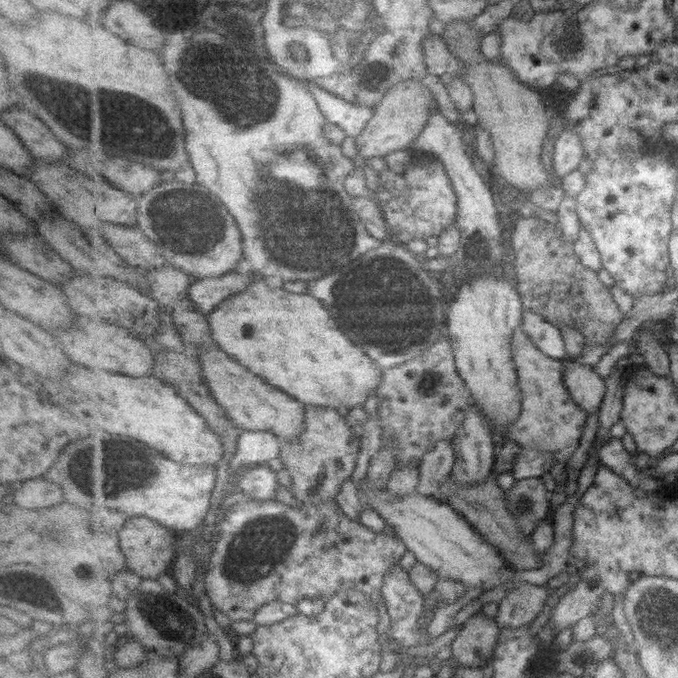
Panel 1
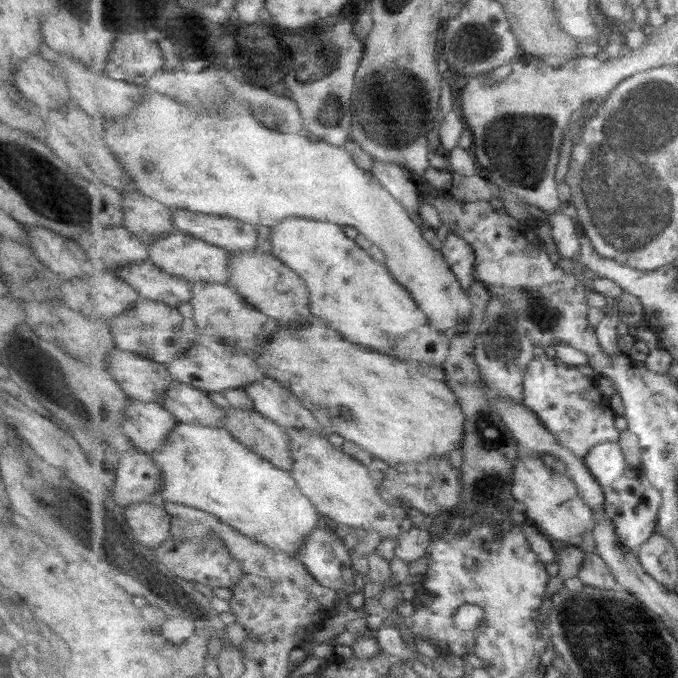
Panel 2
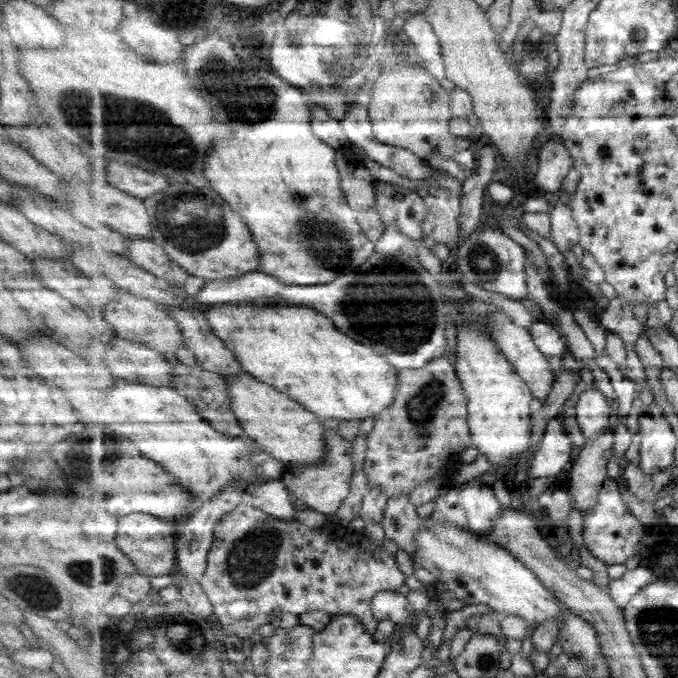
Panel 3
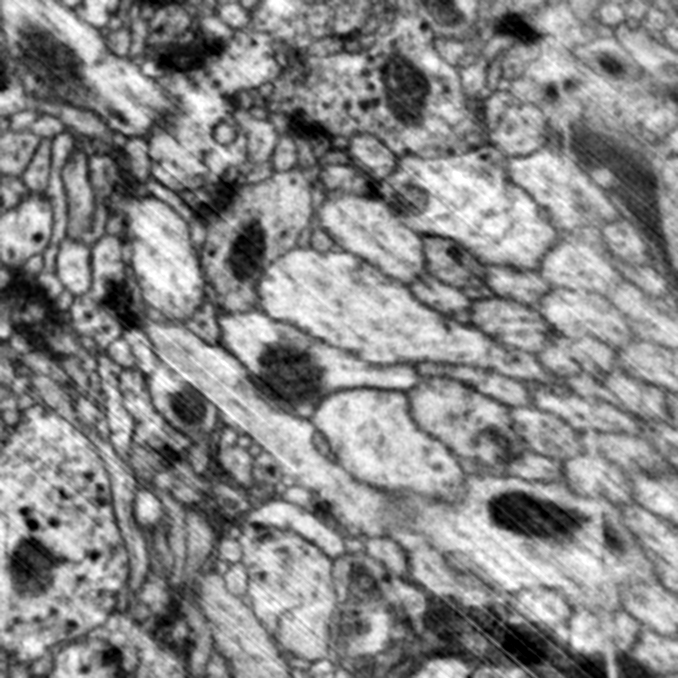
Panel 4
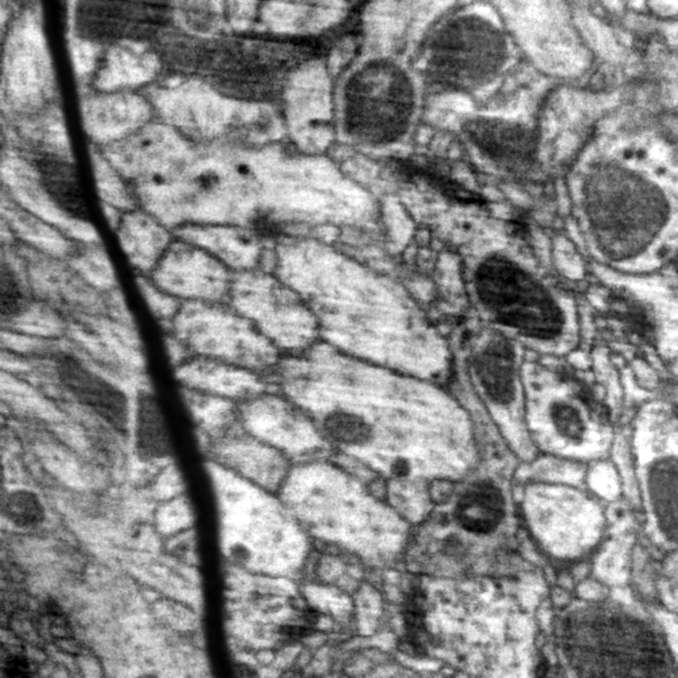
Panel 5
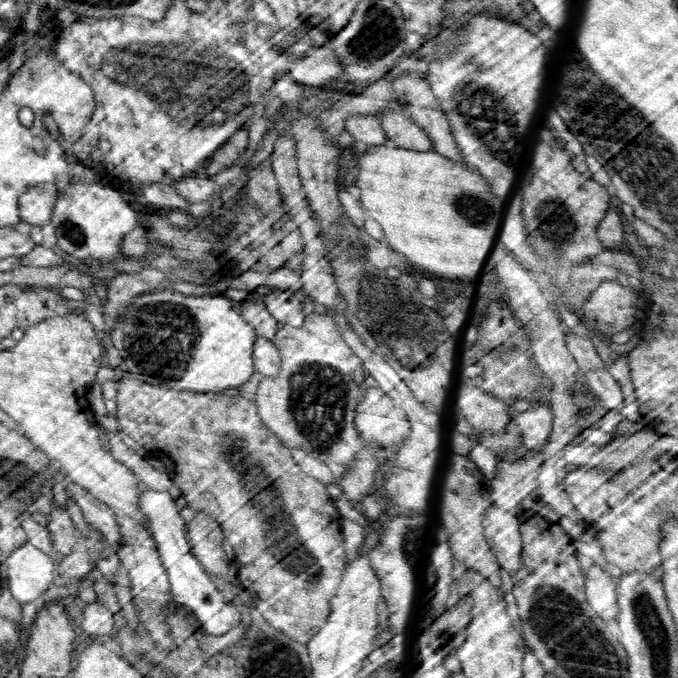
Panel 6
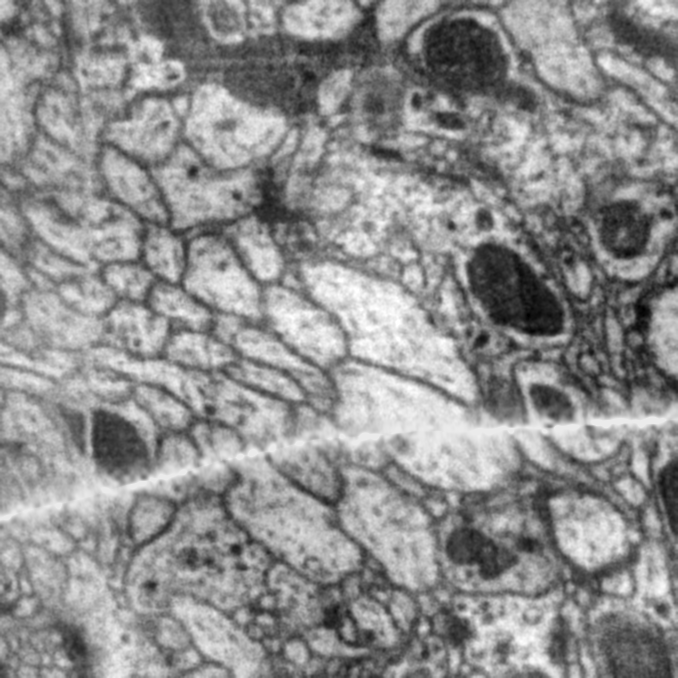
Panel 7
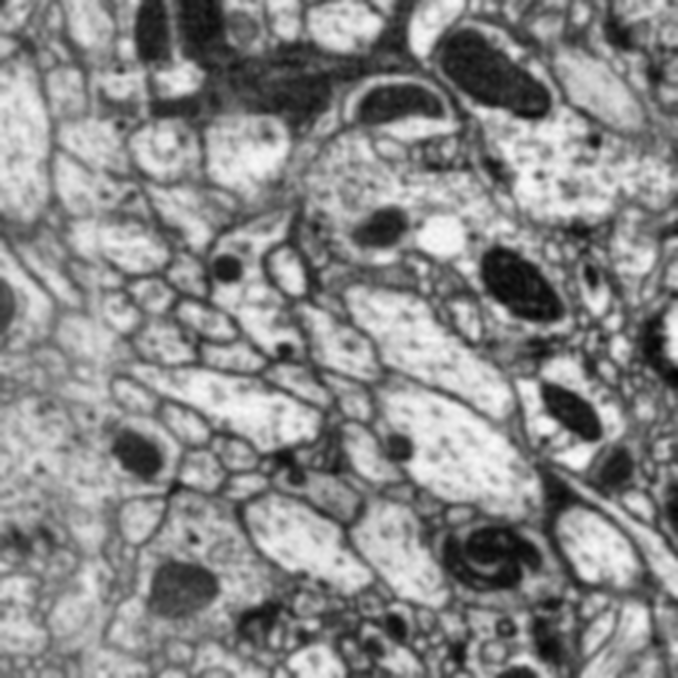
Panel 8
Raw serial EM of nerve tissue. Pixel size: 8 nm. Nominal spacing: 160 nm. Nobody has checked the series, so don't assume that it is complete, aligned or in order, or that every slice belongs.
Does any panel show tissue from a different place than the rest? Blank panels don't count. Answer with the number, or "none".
6

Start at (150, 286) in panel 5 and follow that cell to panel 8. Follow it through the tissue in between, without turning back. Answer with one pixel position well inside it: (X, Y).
(215, 327)

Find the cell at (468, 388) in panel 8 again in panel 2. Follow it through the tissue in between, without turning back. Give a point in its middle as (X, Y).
(352, 291)

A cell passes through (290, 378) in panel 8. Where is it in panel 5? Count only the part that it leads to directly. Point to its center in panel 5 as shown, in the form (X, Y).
(200, 373)

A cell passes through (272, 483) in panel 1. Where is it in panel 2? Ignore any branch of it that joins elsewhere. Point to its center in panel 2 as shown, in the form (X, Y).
(325, 555)

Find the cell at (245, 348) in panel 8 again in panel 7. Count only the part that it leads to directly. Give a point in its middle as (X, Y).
(200, 351)

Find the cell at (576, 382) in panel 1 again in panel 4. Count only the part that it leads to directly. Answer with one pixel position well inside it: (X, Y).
(71, 266)

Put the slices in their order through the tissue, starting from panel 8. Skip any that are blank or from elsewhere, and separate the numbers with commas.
8, 7, 5, 2, 4, 3, 1

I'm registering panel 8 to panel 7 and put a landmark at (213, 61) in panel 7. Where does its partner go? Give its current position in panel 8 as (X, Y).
(221, 60)

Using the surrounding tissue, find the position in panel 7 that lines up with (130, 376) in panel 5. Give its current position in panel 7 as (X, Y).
(88, 385)

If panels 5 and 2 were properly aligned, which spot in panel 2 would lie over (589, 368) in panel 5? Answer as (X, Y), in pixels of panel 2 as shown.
(596, 366)

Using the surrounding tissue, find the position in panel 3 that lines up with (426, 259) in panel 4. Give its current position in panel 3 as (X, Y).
(246, 411)

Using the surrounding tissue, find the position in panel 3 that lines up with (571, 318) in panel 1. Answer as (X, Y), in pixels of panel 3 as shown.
(571, 320)

